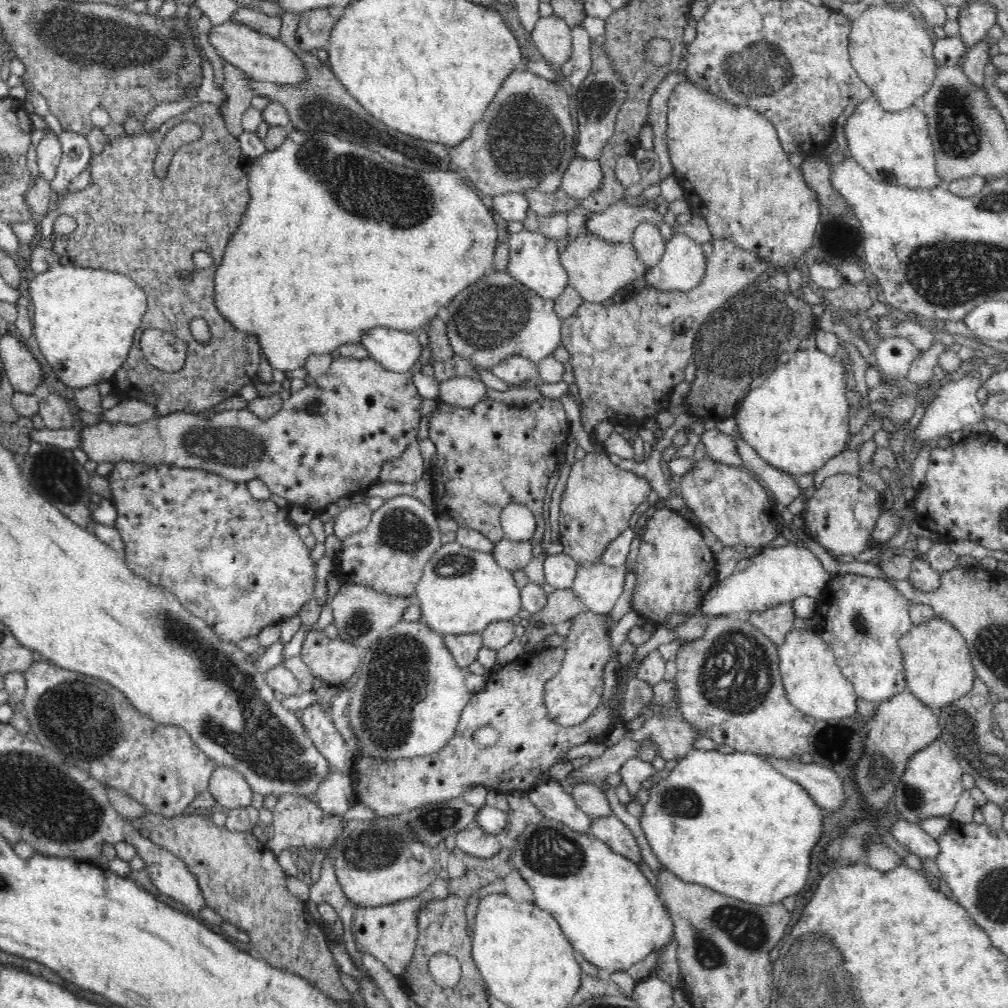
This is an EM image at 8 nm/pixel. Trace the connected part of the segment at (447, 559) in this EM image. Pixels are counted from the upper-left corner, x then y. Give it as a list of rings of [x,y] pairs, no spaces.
[[[456,542],[440,546],[423,568],[423,576],[415,589],[416,600],[420,600],[422,622],[440,635],[467,635],[482,633],[486,627],[494,627],[498,621],[510,621],[514,615],[523,615],[520,592],[515,584],[513,571],[498,568],[493,557],[460,547]]]

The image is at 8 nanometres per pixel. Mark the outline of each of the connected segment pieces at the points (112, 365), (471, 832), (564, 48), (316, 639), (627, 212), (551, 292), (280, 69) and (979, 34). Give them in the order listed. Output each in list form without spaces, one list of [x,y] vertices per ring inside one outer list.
[[[58,264],[46,272],[35,273],[28,281],[28,294],[34,304],[34,322],[31,323],[36,342],[40,342],[40,350],[52,368],[50,372],[56,374],[69,390],[112,380],[126,360],[135,330],[141,326],[147,312],[147,296],[140,286],[124,274],[114,274],[102,268]]]
[[[480,826],[456,831],[457,848],[480,859],[488,859],[502,849],[498,835],[494,835]]]
[[[554,14],[539,17],[531,35],[532,44],[552,65],[564,65],[572,52],[572,30],[565,20]]]
[[[311,630],[307,632],[306,640],[302,643],[302,652],[300,652],[299,656],[302,656],[302,661],[306,662],[313,676],[328,682],[328,684],[337,684],[338,686],[349,680],[354,673],[360,670],[363,651],[356,645],[339,637],[336,637],[336,640],[328,638],[322,630]]]
[[[638,199],[619,200],[609,205],[604,211],[591,213],[584,221],[585,232],[596,235],[598,239],[605,240],[610,246],[626,244],[631,242],[633,230],[642,222],[648,221],[660,226],[663,223],[664,210],[656,208],[653,204],[644,203]]]
[[[524,230],[508,235],[506,242],[509,256],[506,257],[508,264],[505,270],[509,278],[544,300],[553,300],[562,294],[569,284],[565,270],[560,264],[558,247],[553,239],[550,240],[539,232]]]
[[[228,21],[220,26],[213,26],[210,29],[208,42],[226,63],[246,73],[253,81],[272,82],[273,84],[304,84],[308,82],[306,77],[306,65],[298,56],[294,55],[284,43],[278,38],[258,33],[252,30],[248,24]]]
[[[989,2],[985,4],[965,4],[959,9],[957,17],[959,35],[966,50],[979,44],[988,34],[988,29],[996,24],[996,9]]]

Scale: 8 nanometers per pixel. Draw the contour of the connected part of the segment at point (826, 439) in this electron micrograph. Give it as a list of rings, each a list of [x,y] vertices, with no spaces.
[[[817,348],[797,350],[794,358],[786,364],[780,364],[760,385],[754,386],[741,400],[735,414],[740,441],[752,448],[755,454],[770,467],[786,475],[798,478],[803,474],[812,474],[820,470],[830,458],[846,450],[848,440],[848,422],[850,406],[846,393],[846,375],[850,371],[849,360],[844,352],[828,356]]]

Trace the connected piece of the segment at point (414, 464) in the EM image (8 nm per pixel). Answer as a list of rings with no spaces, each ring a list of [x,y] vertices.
[[[412,441],[399,459],[383,464],[377,482],[399,482],[412,484],[418,482],[424,474],[424,461],[420,455],[417,441]]]

